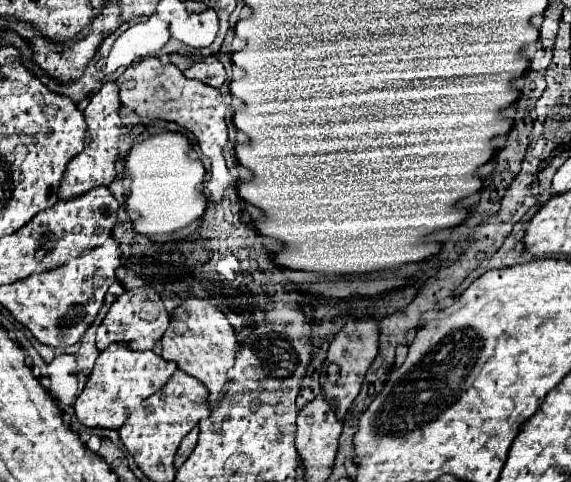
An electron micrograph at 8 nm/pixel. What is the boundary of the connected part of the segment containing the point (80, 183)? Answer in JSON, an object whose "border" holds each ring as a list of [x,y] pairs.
{"border":[[[105,83],[97,93],[91,95],[89,105],[85,109],[85,121],[87,121],[87,139],[85,139],[85,149],[71,159],[67,165],[65,177],[59,187],[59,199],[69,201],[71,197],[79,197],[99,185],[109,185],[117,177],[117,157],[119,157],[119,141],[121,141],[121,101],[119,101],[119,89],[115,83]]]}

